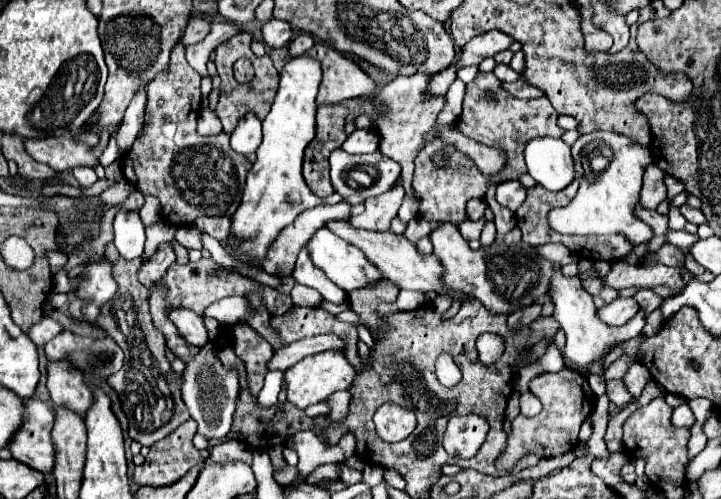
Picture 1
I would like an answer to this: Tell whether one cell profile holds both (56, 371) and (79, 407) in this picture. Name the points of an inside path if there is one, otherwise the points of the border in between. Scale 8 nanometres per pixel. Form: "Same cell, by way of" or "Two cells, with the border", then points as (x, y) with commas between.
Same cell, by way of (78, 405)

